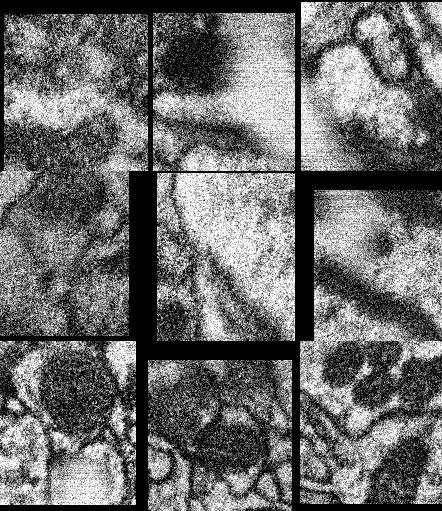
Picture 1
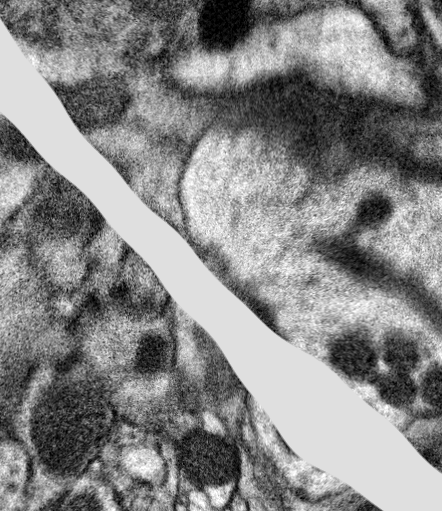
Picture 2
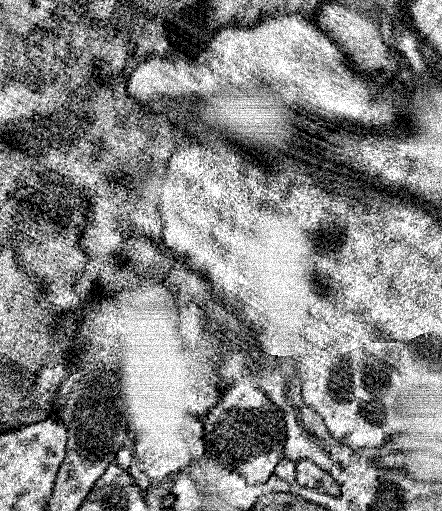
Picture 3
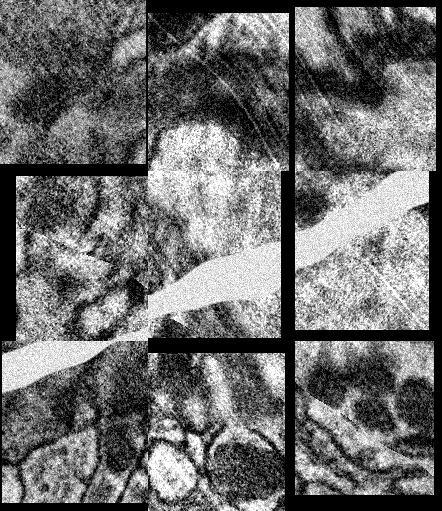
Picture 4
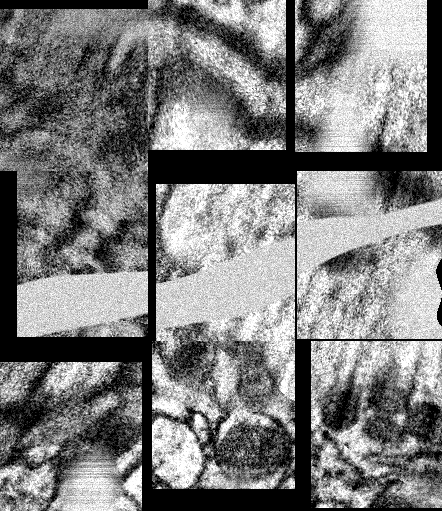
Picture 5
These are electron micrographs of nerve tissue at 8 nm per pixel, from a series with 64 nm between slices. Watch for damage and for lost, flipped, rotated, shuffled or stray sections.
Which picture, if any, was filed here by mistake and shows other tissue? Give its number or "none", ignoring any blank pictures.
none

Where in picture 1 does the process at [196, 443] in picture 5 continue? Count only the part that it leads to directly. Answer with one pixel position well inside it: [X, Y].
[159, 465]

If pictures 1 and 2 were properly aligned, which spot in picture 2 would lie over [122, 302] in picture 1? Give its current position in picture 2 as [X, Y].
[132, 338]

